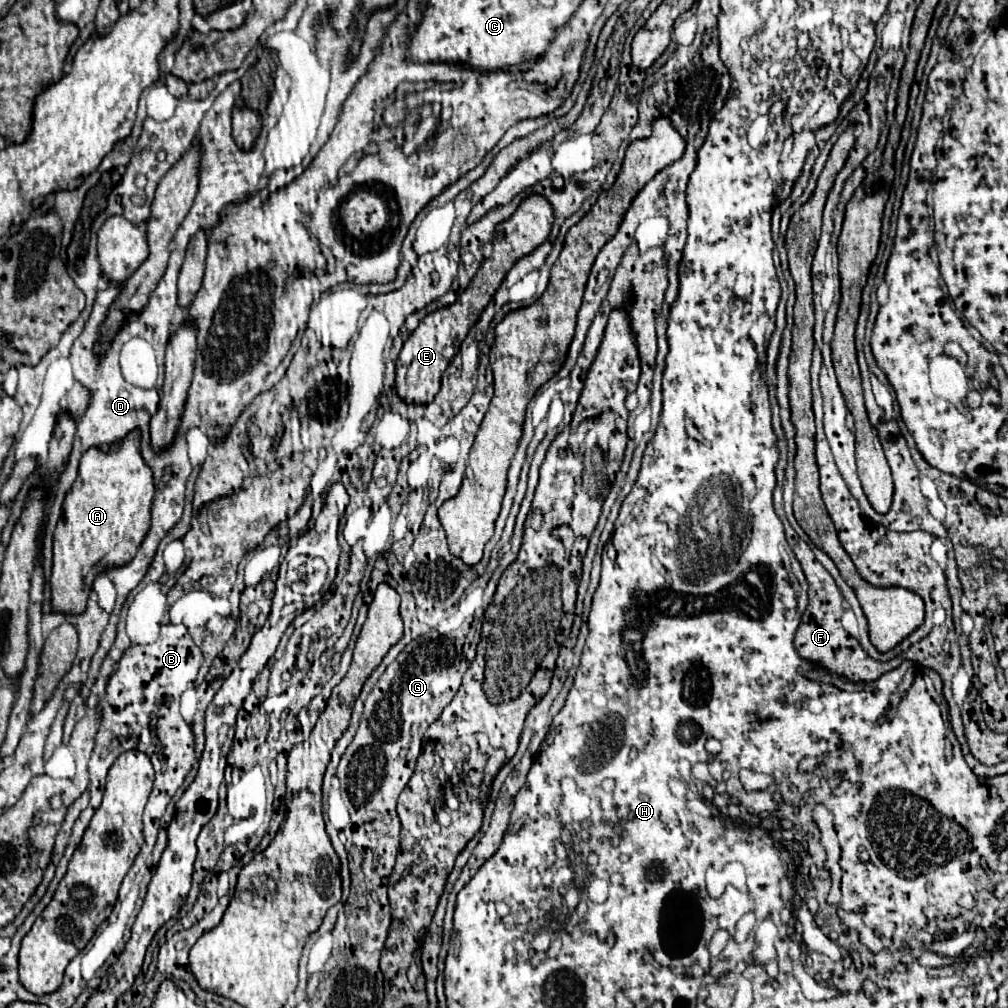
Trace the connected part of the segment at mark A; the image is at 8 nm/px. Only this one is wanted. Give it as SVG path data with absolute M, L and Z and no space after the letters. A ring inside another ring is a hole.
M131 432L111 450L91 448L83 454L79 476L65 498L63 518L53 536L53 574L49 580L53 612L83 612L95 578L135 558L151 526L153 494L151 470L139 454L139 432Z

